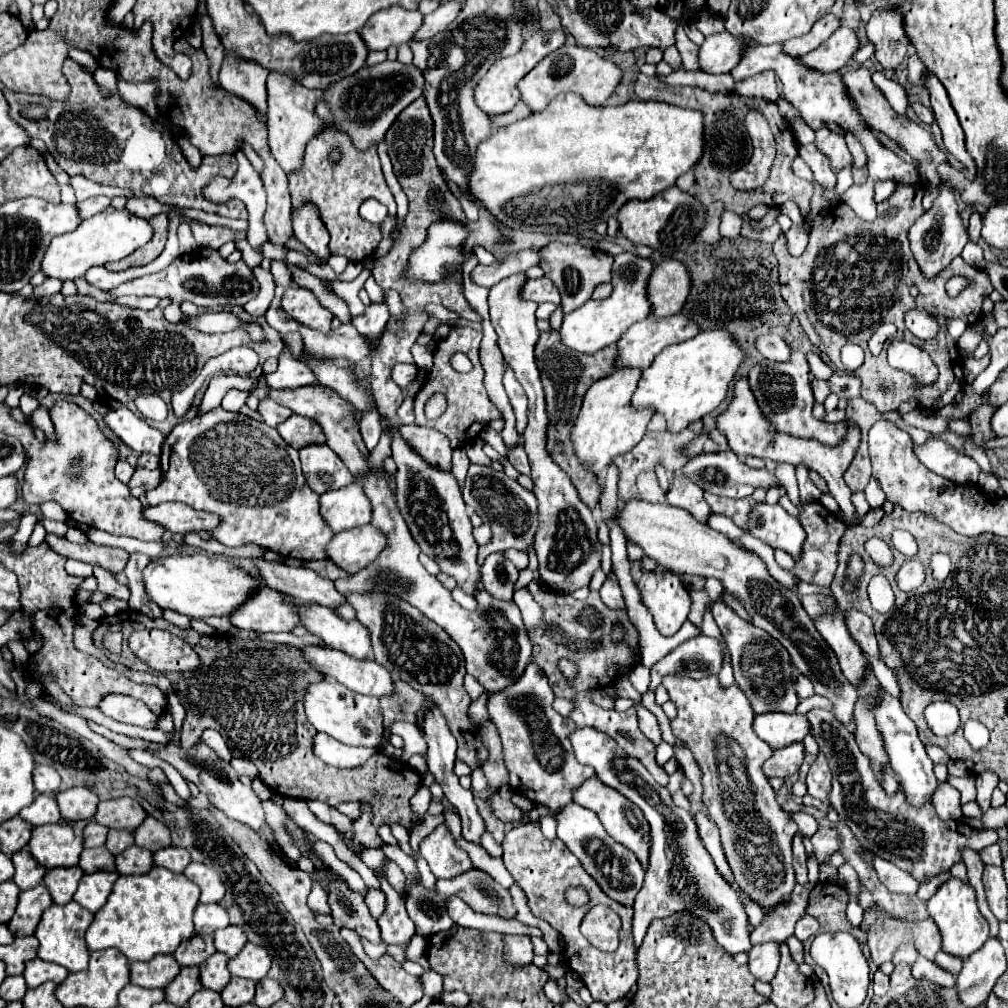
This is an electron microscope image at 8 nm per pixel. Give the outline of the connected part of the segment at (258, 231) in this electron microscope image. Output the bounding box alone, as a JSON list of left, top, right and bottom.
[205,152,267,251]

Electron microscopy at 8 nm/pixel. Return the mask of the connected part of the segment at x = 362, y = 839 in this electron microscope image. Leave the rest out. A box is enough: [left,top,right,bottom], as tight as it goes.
[353,803,383,847]

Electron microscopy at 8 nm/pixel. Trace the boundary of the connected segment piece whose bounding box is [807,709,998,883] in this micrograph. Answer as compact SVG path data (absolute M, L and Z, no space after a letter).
M813 709L807 719L811 721L813 727L813 737L819 743L819 749L825 753L825 757L829 759L831 771L833 771L833 785L829 791L829 803L831 807L839 813L841 821L845 825L849 825L849 829L853 831L853 835L857 837L857 841L861 843L861 847L865 847L867 851L871 851L873 855L879 855L881 859L887 859L891 863L895 863L897 867L909 871L919 883L935 877L937 873L949 871L955 863L961 863L961 851L963 849L973 849L973 851L981 851L984 846L997 843L998 834L994 829L971 829L967 823L959 823L959 821L943 821L937 817L935 807L929 803L925 803L923 807L913 807L907 799L903 789L899 787L897 793L887 795L883 791L883 787L877 783L875 773L869 765L869 759L859 751L859 745L853 737L853 733L835 719L835 715L831 711L823 711L823 709Z

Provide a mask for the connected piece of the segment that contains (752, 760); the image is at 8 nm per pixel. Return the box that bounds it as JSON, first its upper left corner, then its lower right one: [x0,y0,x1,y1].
[662,675,797,909]

